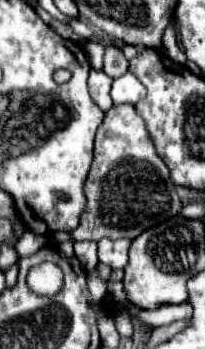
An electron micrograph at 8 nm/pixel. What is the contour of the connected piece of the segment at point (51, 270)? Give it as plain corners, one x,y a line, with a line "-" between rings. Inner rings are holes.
43,262
29,270
27,284
39,296
53,296
61,290
61,270
53,262

